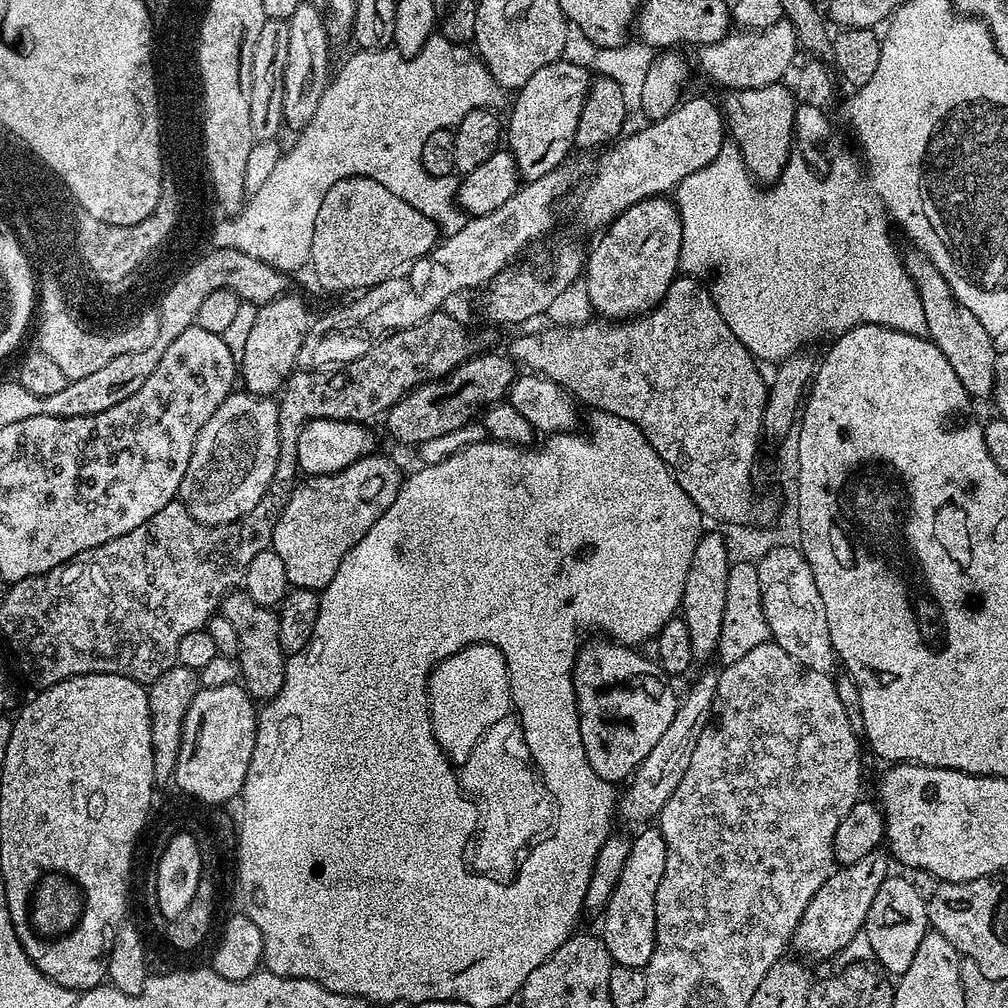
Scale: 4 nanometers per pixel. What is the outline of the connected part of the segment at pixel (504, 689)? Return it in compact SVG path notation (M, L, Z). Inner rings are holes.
M477 642L466 644L453 656L441 660L428 677L428 710L432 713L432 733L440 748L453 765L463 765L470 758L474 746L485 739L487 730L513 711L512 691L508 677L508 663L504 648L495 644Z

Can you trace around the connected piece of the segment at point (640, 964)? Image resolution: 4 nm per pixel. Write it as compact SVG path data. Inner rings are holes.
M648 826L632 840L632 849L620 868L620 877L612 888L612 897L608 900L608 913L604 916L604 932L602 939L612 955L613 961L621 968L647 968L650 954L654 954L656 945L656 891L658 882L662 882L662 874L666 870L666 842L662 838L659 827Z

